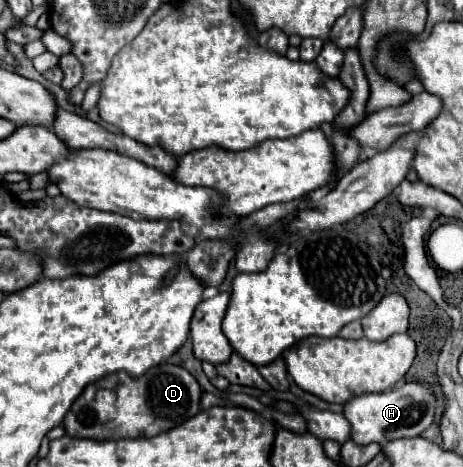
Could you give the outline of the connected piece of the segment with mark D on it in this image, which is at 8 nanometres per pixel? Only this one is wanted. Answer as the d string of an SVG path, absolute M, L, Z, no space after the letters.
M160 363L140 377L130 377L126 371L118 371L82 391L72 403L64 427L68 435L84 439L154 437L194 417L200 411L200 395L202 389L198 381L178 365Z

